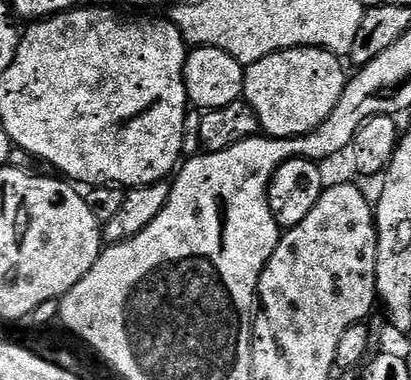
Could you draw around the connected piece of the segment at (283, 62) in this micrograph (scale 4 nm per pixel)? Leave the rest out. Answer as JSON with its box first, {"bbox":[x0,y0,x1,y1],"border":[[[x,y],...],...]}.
{"bbox":[242,47,348,139],"border":[[[289,47],[249,64],[245,68],[242,93],[258,117],[259,128],[272,139],[294,139],[317,129],[330,116],[332,109],[336,109],[346,88],[348,71],[342,68],[342,62],[339,56],[325,47]]]}

